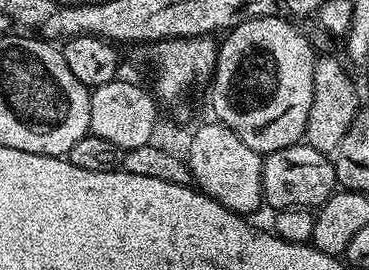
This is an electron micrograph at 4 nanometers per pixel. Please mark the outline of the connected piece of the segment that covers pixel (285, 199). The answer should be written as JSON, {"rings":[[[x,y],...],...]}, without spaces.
{"rings":[[[305,141],[294,143],[285,149],[277,149],[266,156],[263,159],[261,181],[264,204],[275,211],[294,207],[318,209],[337,190],[334,162],[324,152],[313,149]]]}

